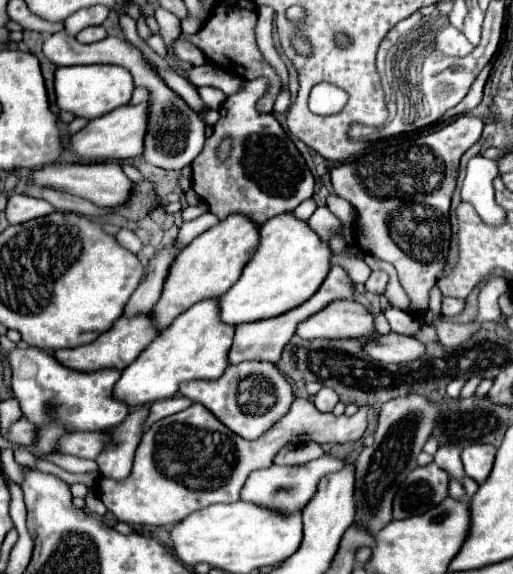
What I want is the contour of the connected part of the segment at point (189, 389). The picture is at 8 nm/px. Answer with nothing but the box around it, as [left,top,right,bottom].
[180,361,294,439]

